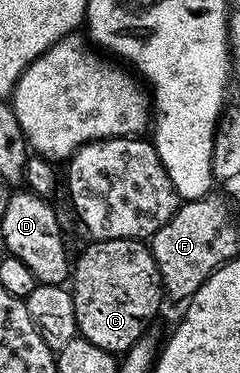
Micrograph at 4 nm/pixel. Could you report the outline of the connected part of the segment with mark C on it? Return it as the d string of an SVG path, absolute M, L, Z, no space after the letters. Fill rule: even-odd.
M93 240L82 250L76 253L75 259L71 264L71 291L73 301L75 302L75 322L77 323L78 333L87 338L87 342L95 342L95 346L103 346L103 350L114 354L123 354L131 346L135 346L135 342L139 342L139 338L150 331L153 319L157 316L157 311L161 308L161 300L163 301L163 289L161 286L161 275L159 274L159 266L155 266L155 258L152 250L149 249L148 243L140 240Z

